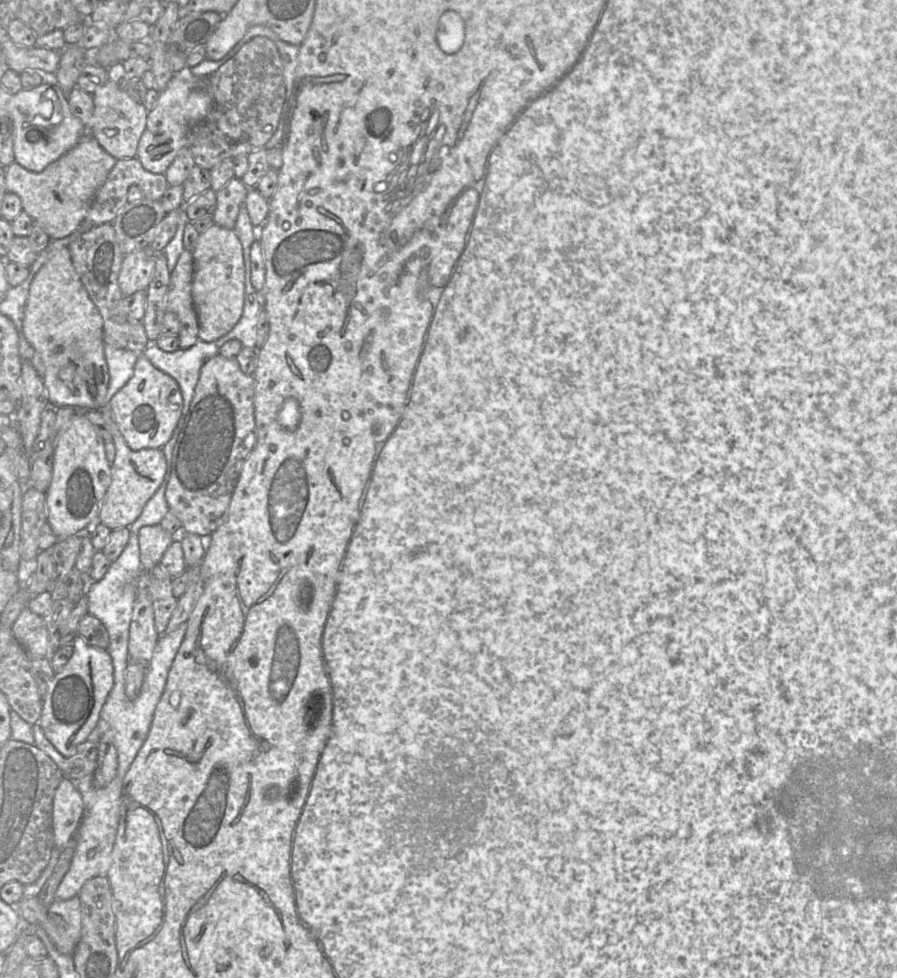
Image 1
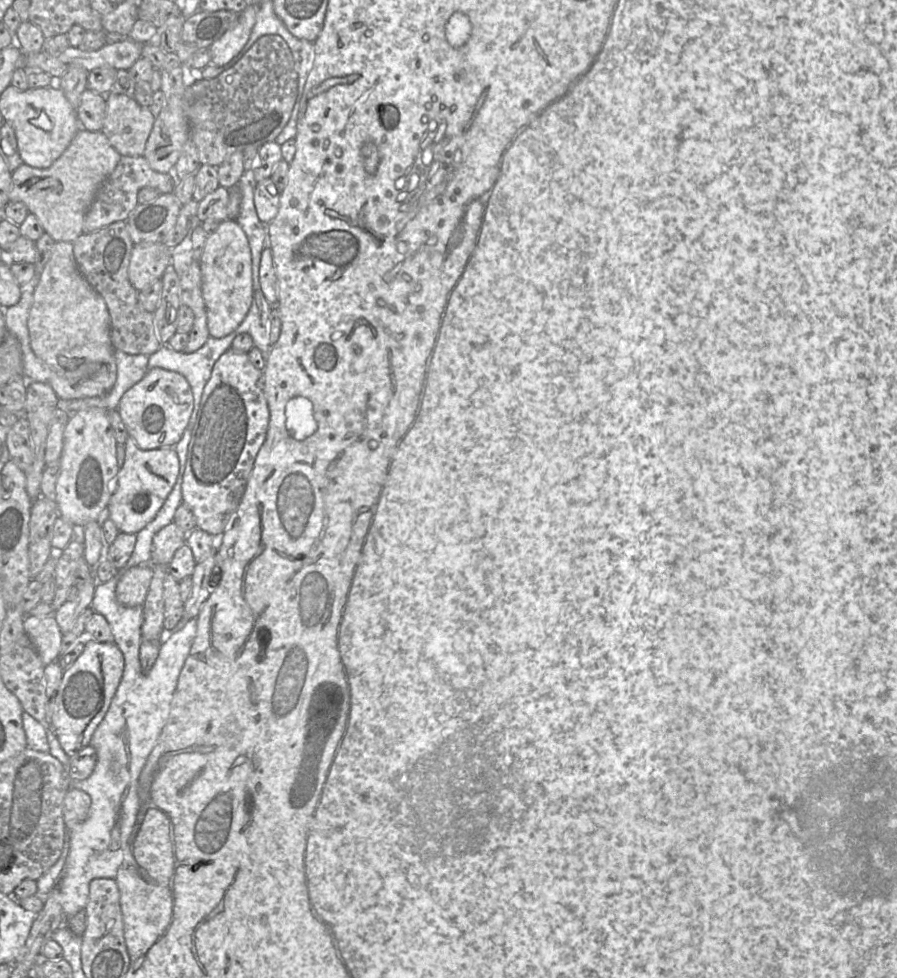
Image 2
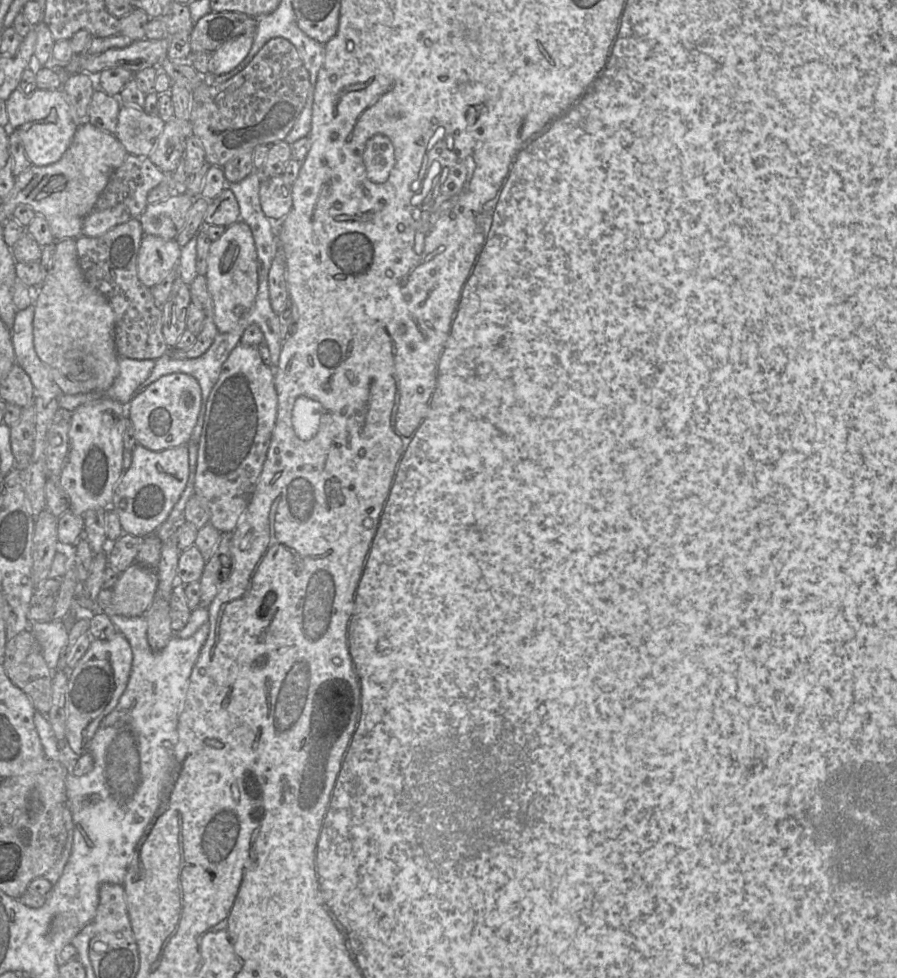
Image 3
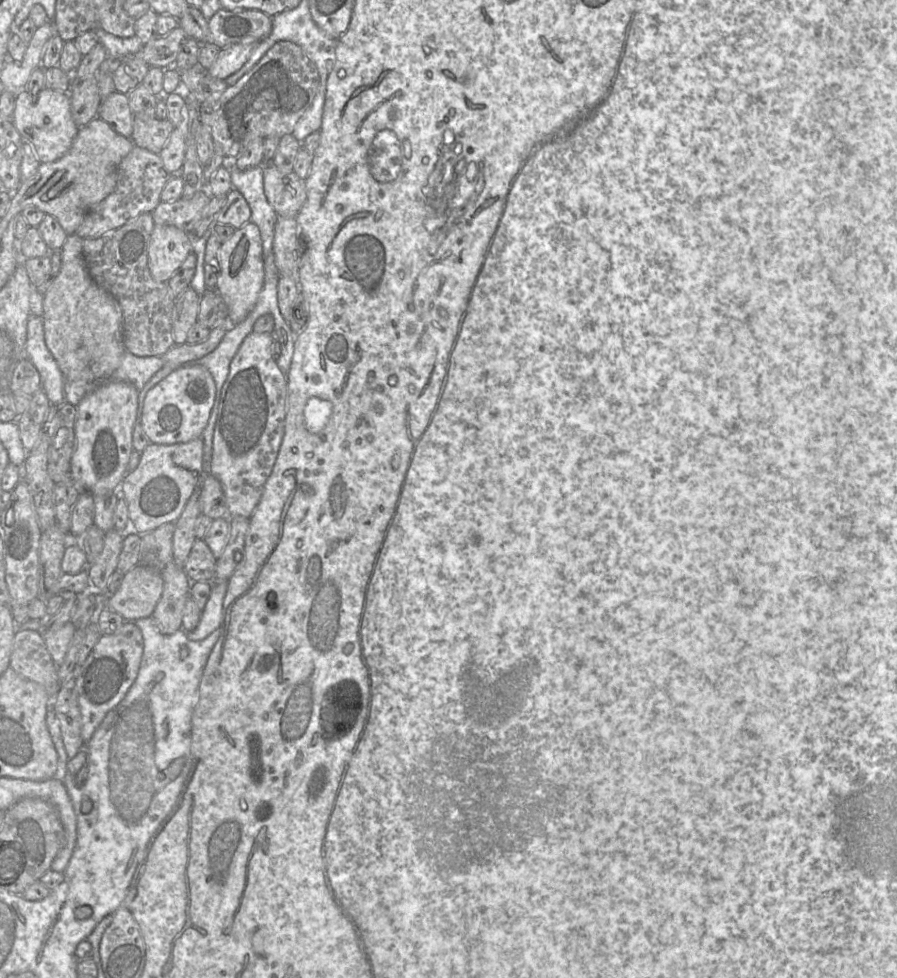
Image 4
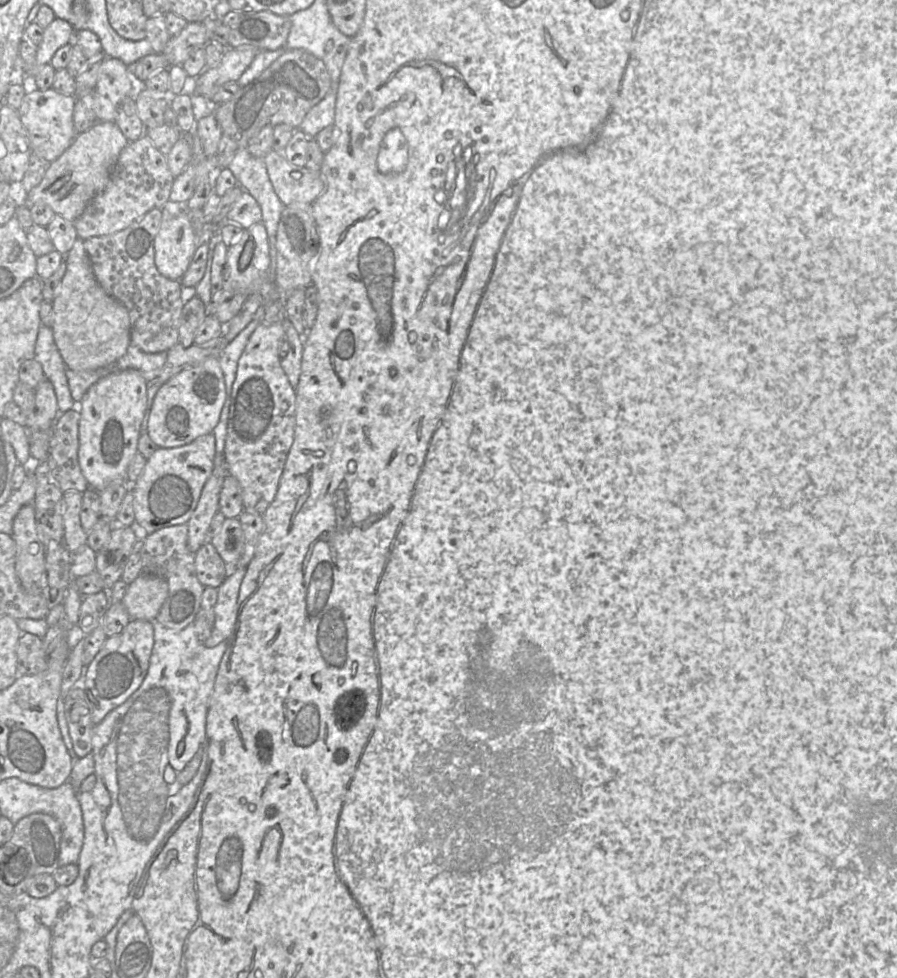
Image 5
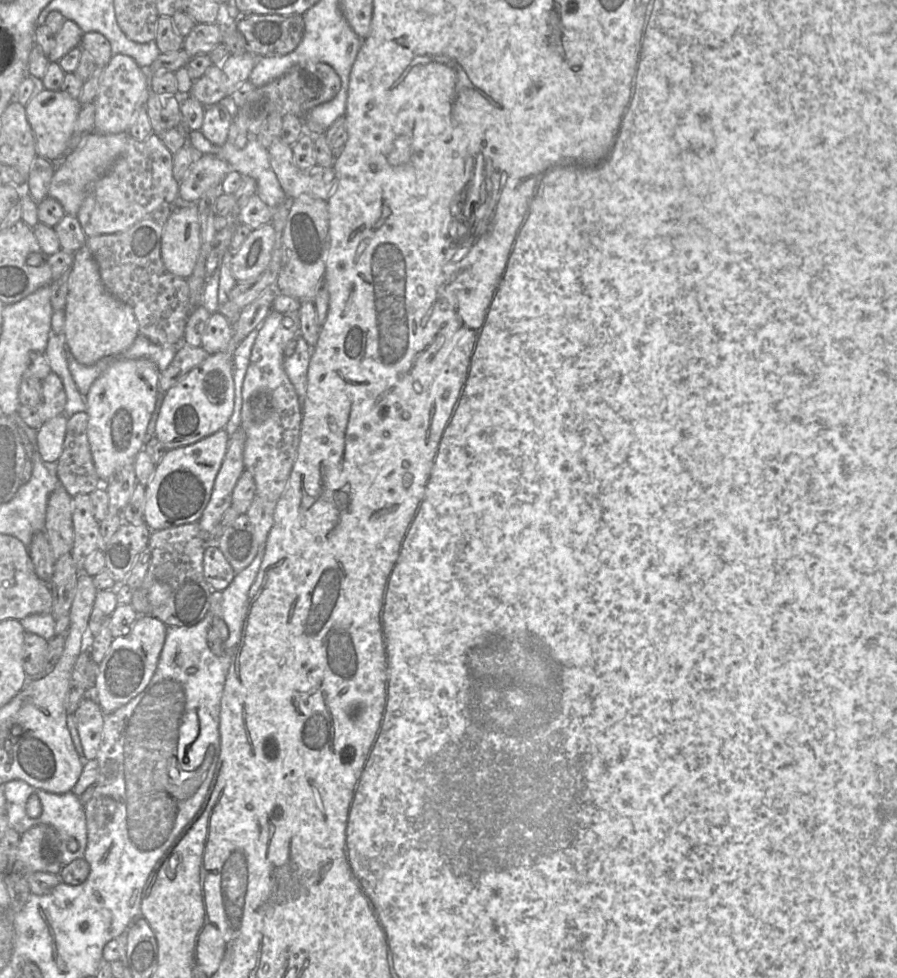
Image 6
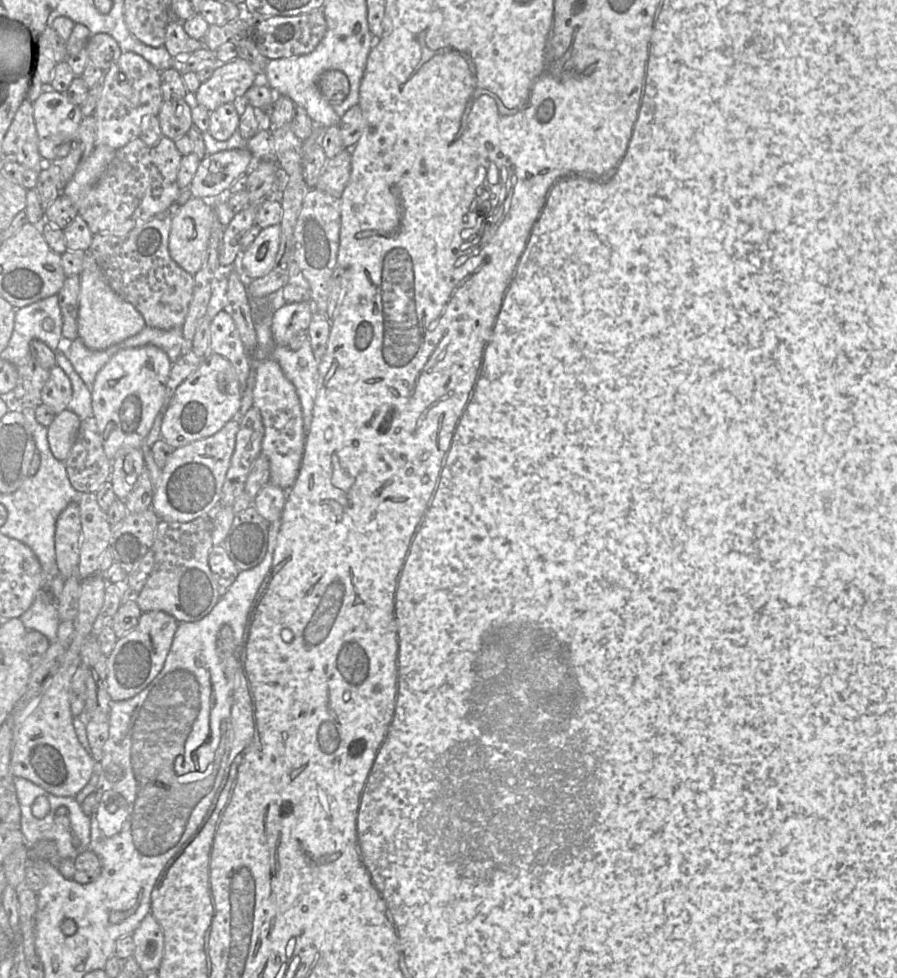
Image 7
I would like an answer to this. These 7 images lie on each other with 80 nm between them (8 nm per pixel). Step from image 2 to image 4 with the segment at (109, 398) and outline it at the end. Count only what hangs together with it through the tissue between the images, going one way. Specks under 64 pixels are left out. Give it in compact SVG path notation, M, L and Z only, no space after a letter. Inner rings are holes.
M125 351L120 365L106 381L127 382L141 390L145 384L164 366L162 356L140 357Z

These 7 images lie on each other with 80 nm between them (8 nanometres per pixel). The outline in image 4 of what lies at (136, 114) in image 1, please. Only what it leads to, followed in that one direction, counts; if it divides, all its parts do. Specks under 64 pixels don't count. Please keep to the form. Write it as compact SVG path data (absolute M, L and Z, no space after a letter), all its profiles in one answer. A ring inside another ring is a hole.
M134 116L131 140L135 146L159 154L166 145L174 124L168 119Z

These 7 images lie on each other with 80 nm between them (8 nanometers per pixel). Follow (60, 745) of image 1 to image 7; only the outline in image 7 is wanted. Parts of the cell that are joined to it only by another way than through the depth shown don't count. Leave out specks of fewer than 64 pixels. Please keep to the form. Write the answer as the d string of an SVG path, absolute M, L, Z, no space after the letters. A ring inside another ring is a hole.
M145 612L142 613L137 626L130 634L117 640L114 649L107 657L107 691L114 702L134 697L158 676L164 666L178 626L179 622L166 612Z

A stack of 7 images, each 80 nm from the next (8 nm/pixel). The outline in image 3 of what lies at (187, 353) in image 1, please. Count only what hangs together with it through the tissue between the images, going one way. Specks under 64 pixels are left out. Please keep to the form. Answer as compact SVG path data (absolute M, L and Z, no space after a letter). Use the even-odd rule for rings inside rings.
M246 317L234 330L218 334L209 349L193 359L174 359L168 354L155 360L155 366L148 377L135 391L135 395L162 376L172 373L184 373L194 377L201 388L202 402L219 379L222 366L232 350L240 343L244 331L248 328L250 317Z

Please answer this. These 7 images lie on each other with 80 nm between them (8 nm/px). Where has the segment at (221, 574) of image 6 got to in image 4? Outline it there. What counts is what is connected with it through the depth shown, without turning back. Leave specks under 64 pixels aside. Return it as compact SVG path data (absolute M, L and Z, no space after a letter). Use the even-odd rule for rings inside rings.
M196 539L183 570L192 583L209 582L215 579L217 559L203 540Z

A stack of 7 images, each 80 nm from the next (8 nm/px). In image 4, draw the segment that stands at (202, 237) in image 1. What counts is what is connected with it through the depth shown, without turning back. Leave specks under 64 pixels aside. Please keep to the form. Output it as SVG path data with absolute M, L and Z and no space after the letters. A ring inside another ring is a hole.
M251 221L235 230L235 233L221 244L219 254L220 273L216 292L223 298L228 306L228 319L234 325L242 322L256 305L264 282L263 245L258 226Z

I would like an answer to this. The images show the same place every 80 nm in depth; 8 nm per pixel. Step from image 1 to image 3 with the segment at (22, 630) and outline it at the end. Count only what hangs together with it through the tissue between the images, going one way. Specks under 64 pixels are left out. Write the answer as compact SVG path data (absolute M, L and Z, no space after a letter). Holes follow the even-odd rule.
M52 619L45 622L34 622L29 626L51 670L58 669L61 651L68 640L69 628L62 620Z

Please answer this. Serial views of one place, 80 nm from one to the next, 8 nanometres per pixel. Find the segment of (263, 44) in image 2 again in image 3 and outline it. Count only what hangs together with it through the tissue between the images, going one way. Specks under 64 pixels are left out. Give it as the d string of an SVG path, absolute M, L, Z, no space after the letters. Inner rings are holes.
M283 37L268 40L237 74L219 84L200 85L192 91L191 124L205 151L205 161L223 167L233 158L259 145L284 140L299 119L313 85L295 46Z

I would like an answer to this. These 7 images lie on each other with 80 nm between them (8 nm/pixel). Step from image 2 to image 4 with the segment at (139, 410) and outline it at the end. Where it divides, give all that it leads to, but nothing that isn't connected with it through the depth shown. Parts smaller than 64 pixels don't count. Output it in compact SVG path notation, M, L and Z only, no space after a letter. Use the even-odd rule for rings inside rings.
M183 366L156 384L145 396L140 423L152 444L188 443L199 437L208 425L217 396L211 373L203 366Z

